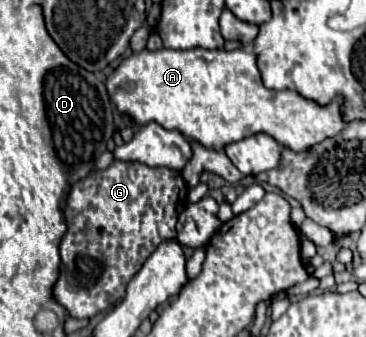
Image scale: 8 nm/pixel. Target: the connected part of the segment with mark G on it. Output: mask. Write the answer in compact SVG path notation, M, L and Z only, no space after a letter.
M113 161L107 169L93 169L85 179L71 187L65 223L67 233L61 241L61 275L55 283L55 299L69 311L71 317L93 317L107 311L113 303L125 297L127 283L143 267L149 255L165 239L175 239L175 223L179 211L187 205L187 183L181 179L181 171L169 171L169 167L145 167L143 163Z

